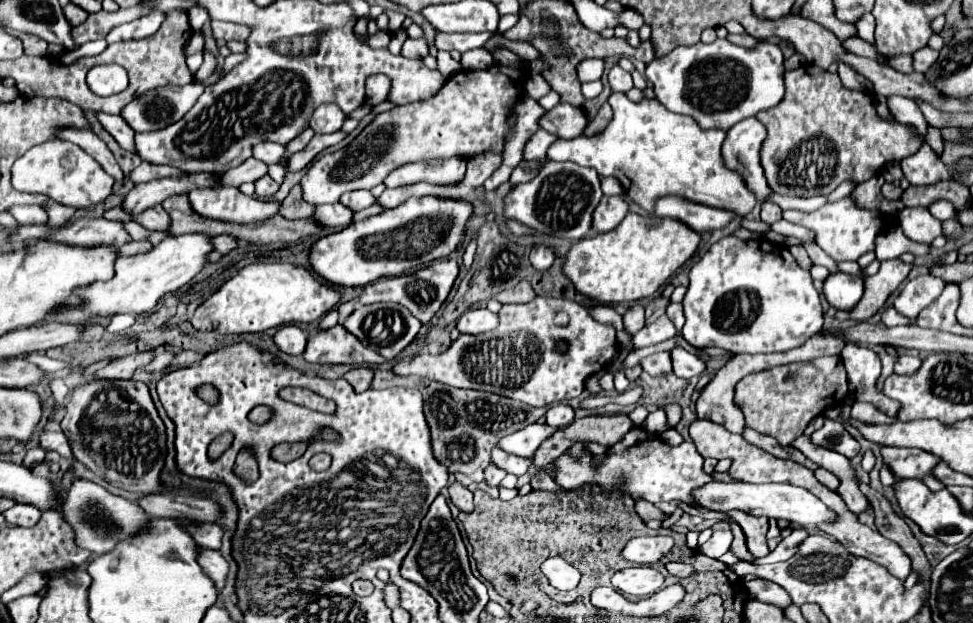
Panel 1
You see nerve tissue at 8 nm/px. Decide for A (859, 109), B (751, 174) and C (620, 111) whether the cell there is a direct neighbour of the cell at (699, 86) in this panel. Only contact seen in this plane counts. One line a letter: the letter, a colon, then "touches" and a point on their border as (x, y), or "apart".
A: touches (770, 107)
B: touches (740, 121)
C: touches (687, 115)

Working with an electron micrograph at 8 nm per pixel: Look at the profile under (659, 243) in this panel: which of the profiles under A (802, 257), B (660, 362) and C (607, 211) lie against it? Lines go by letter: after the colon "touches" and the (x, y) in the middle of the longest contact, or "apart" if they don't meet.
A: apart
B: apart
C: touches (613, 228)

